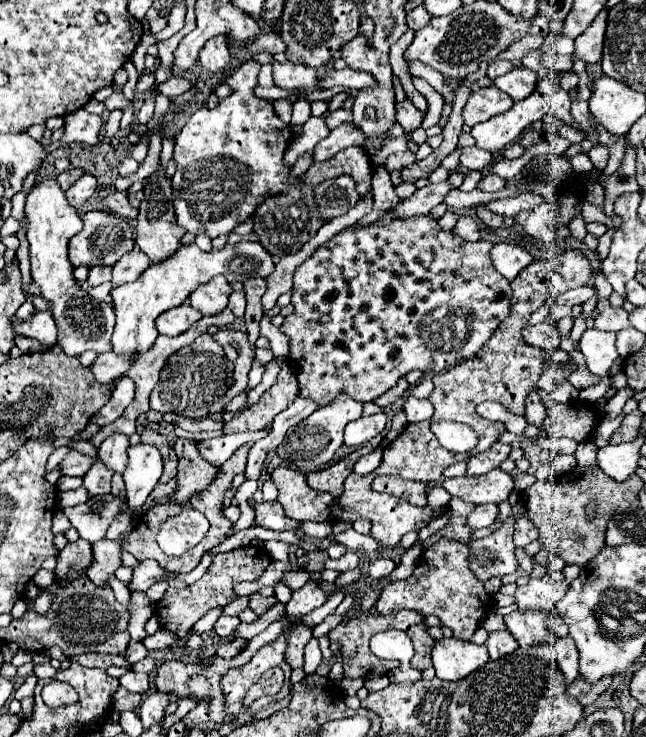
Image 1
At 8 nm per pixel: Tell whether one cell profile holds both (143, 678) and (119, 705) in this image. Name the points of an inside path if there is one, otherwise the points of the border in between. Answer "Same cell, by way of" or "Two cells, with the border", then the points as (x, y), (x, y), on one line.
Two cells, with the border (119, 685), (123, 686), (124, 688), (128, 689), (129, 691), (135, 694), (144, 695)

